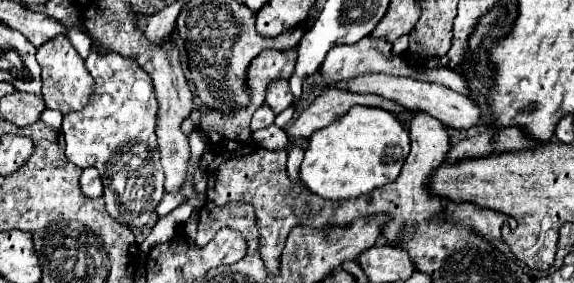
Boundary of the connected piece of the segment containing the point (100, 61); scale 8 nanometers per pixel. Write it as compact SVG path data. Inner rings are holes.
M91 51L85 65L95 79L95 87L89 103L81 111L73 111L63 119L65 155L81 169L95 167L101 171L105 209L113 221L127 225L129 229L145 227L165 193L165 177L155 137L157 99L153 95L151 79L135 59L119 53L97 55L97 51ZM121 171L133 173L133 191L125 197L125 205L121 205L119 197L109 189L113 177Z

